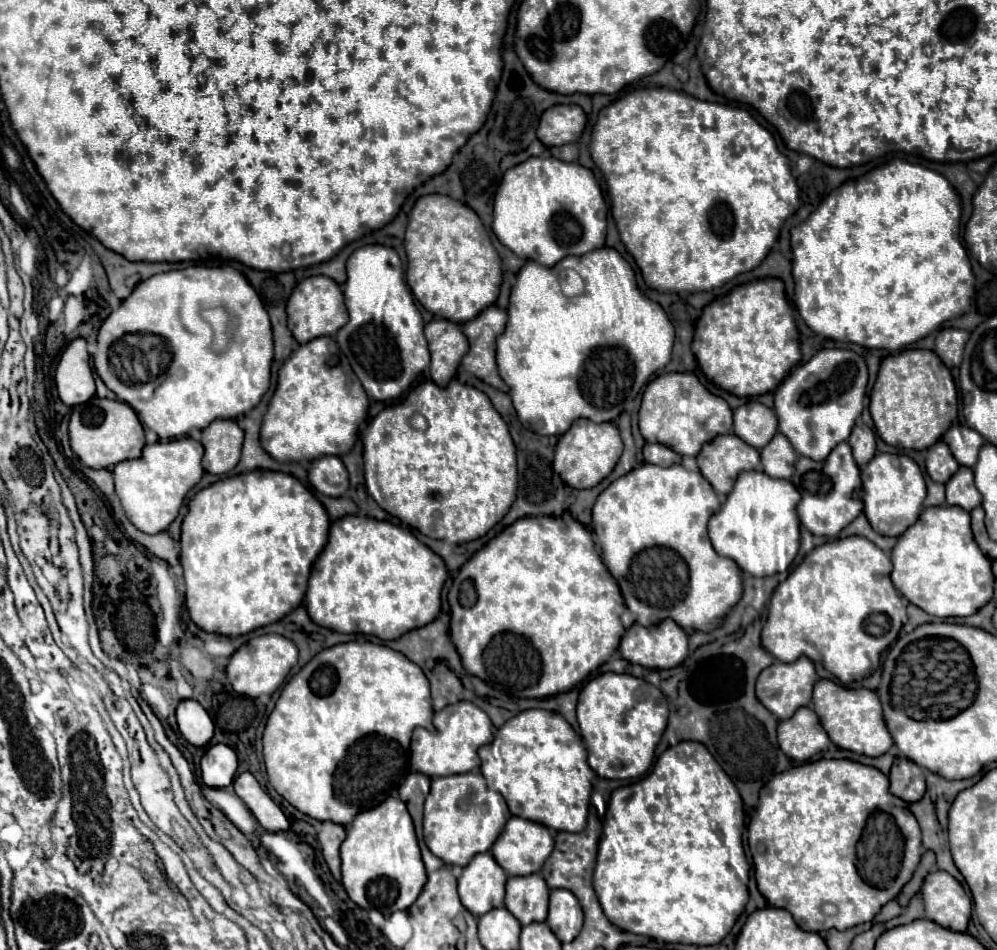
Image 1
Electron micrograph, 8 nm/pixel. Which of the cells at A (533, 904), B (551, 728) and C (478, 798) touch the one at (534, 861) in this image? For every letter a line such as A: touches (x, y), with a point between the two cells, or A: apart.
A: touches (523, 874)
B: touches (533, 821)
C: touches (499, 833)

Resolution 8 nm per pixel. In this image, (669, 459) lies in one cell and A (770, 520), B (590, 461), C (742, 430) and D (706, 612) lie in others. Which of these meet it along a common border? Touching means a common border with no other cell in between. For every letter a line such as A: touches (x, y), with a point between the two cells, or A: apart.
A: apart
B: apart
C: apart
D: touches (663, 466)

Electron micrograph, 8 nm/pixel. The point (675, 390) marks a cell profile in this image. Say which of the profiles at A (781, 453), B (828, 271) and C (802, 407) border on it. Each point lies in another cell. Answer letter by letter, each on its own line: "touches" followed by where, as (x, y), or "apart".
A: apart
B: apart
C: apart

